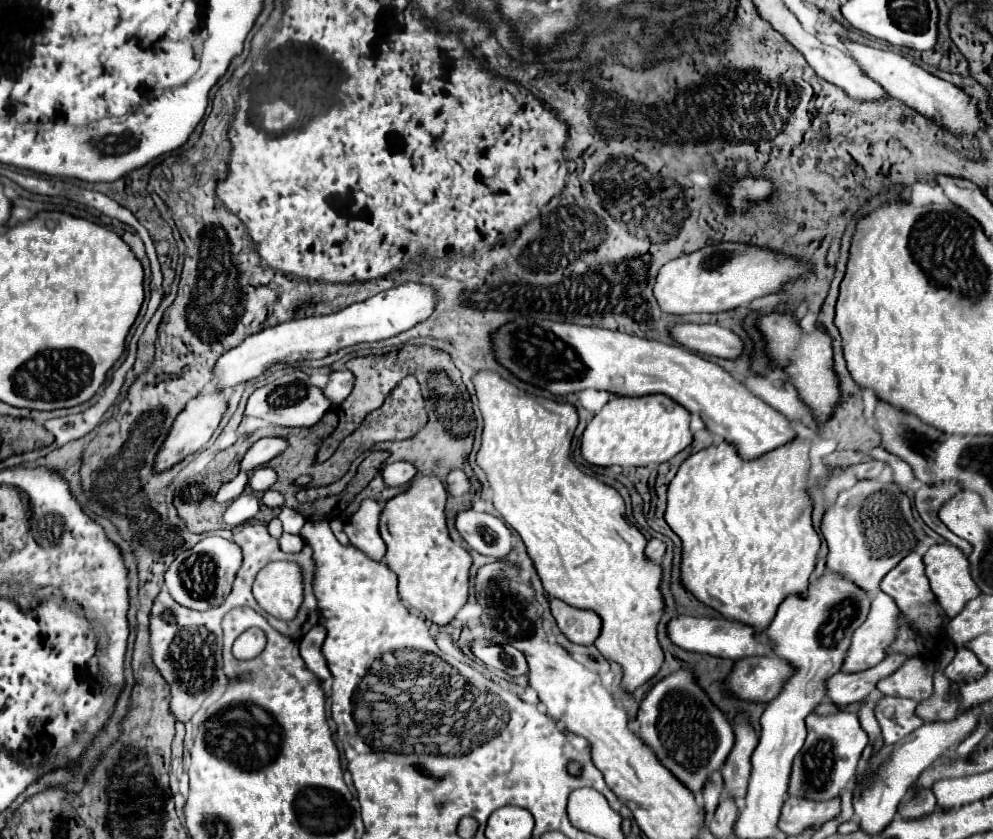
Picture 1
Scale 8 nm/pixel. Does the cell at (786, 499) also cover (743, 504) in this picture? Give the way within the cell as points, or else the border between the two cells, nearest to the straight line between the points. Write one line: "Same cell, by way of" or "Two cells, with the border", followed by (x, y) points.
Same cell, by way of (766, 497)

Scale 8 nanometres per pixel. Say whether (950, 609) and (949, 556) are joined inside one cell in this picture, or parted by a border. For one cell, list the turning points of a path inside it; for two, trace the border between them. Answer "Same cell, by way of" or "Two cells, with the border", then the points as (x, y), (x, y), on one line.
Same cell, by way of (951, 588), (954, 566)

